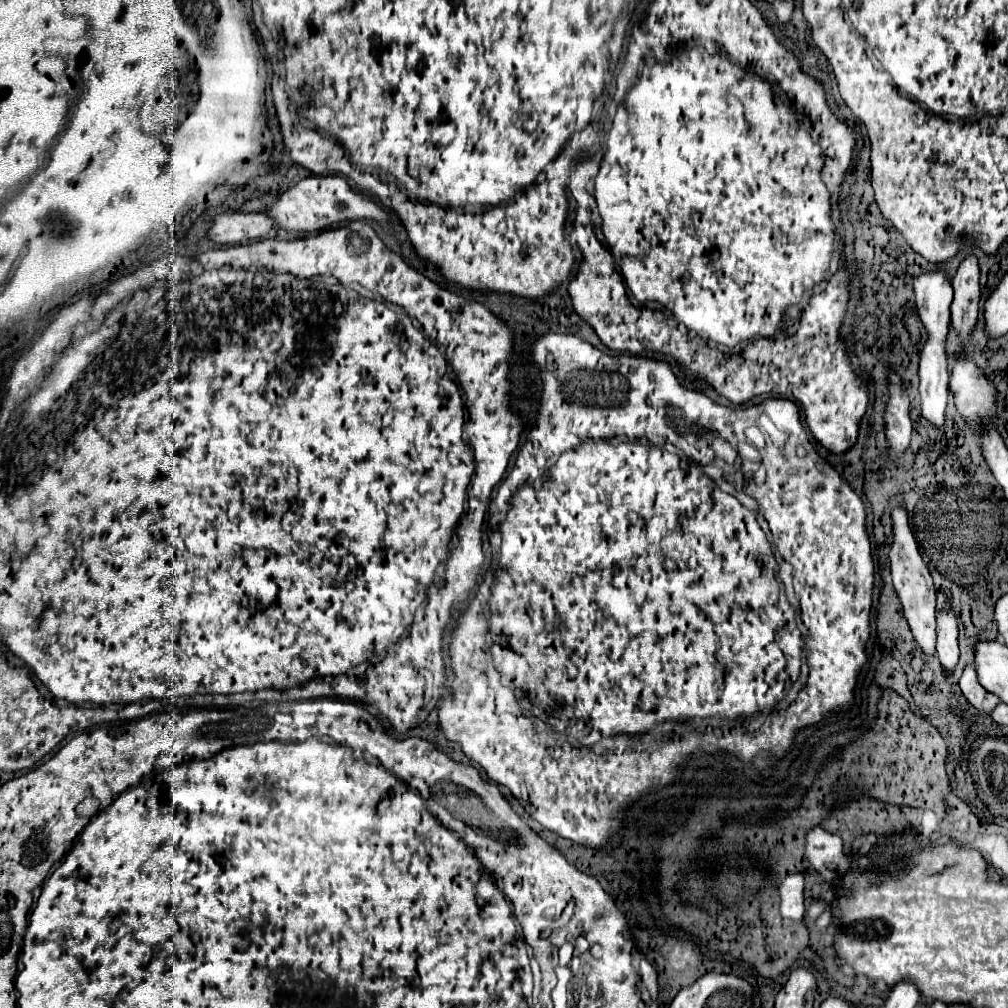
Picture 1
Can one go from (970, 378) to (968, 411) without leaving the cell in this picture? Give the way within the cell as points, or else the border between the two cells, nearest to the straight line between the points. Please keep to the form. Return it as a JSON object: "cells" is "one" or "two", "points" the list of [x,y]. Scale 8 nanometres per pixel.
{"cells":"one","points":[[971,395]]}

